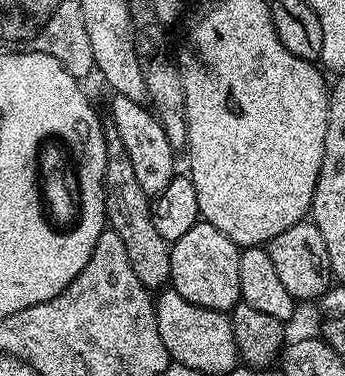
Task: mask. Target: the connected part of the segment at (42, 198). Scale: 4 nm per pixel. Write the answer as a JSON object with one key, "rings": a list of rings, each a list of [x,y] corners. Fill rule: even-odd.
{"rings":[[[47,130],[47,134],[35,142],[31,186],[35,186],[35,206],[39,206],[43,230],[51,230],[55,238],[71,238],[71,234],[79,234],[83,214],[87,214],[87,202],[83,202],[83,162],[79,162],[79,150],[75,150],[75,142],[71,142],[67,134]]]}

